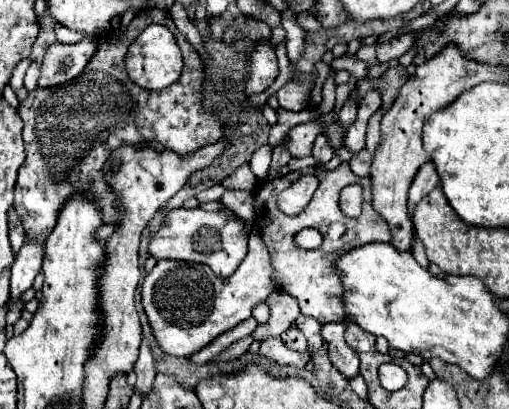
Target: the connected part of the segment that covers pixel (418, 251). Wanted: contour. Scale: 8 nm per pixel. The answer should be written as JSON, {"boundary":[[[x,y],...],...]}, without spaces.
{"boundary":[[[414,239],[414,243],[412,243],[412,255],[414,255],[414,259],[416,259],[424,269],[428,269],[430,261],[428,261],[428,257],[426,257],[426,253],[424,253],[424,247],[422,247],[422,243],[420,243],[418,239]]]}

